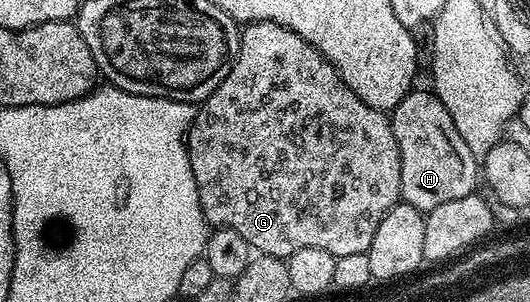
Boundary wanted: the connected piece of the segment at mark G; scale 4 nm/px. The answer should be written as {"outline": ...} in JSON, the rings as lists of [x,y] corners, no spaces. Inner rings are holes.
{"outline":[[[277,22],[242,25],[237,58],[229,74],[225,74],[225,82],[221,82],[221,86],[217,86],[217,90],[213,90],[213,94],[198,105],[195,120],[187,130],[187,153],[189,166],[193,166],[193,178],[197,182],[201,210],[208,225],[237,230],[252,250],[265,256],[288,257],[305,246],[318,246],[321,250],[329,250],[329,254],[334,256],[367,252],[373,242],[373,234],[377,234],[377,226],[381,226],[381,218],[385,218],[391,207],[401,200],[401,154],[388,113],[378,112],[373,106],[361,102],[361,98],[345,86],[341,74],[321,53],[293,30],[277,26]]]}

